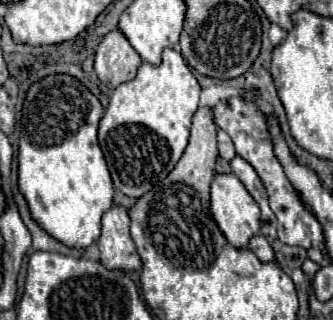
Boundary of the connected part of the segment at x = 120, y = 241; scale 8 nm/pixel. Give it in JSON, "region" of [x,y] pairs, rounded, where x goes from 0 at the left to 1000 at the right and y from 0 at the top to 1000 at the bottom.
{"region":[[[336,644],[312,669],[312,713],[294,744],[300,825],[324,844],[420,844],[426,819],[390,744],[390,681],[378,650]]]}

